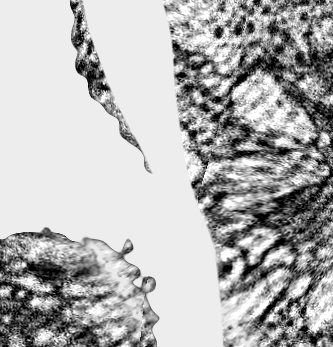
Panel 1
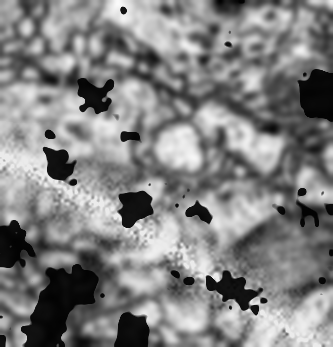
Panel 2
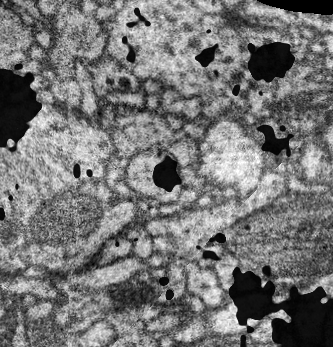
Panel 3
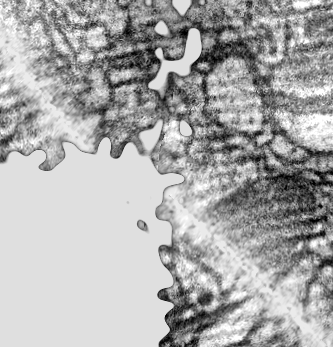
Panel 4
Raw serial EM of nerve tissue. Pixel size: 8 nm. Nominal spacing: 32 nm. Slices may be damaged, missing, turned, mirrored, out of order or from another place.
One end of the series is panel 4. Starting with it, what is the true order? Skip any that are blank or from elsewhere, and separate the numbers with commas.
4, 1, 3, 2

